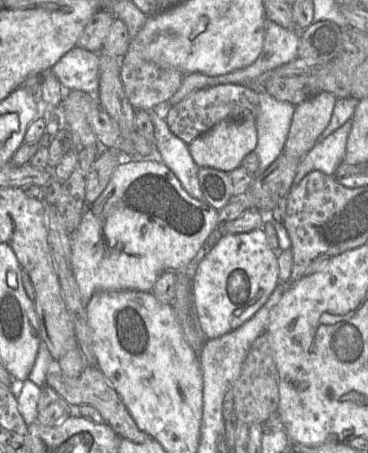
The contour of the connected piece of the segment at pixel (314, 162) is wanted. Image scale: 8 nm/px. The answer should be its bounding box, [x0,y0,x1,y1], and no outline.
[292,120,351,188]

